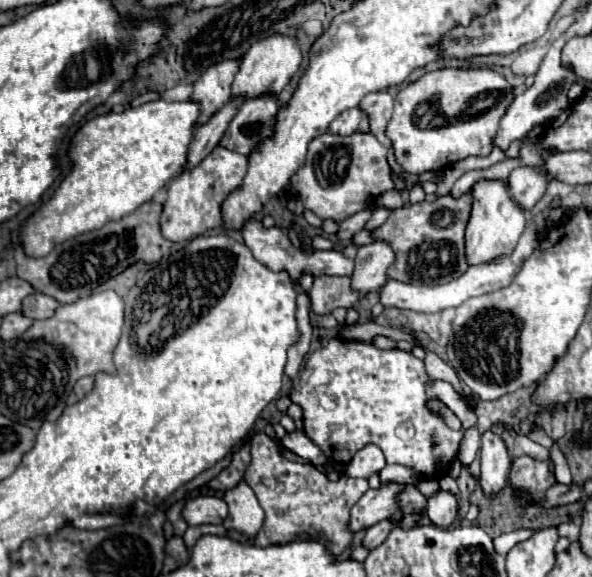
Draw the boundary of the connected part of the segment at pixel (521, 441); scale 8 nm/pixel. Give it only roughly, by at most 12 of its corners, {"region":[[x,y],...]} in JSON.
{"region":[[505,432],[509,454],[549,460],[549,450],[519,432]]}

